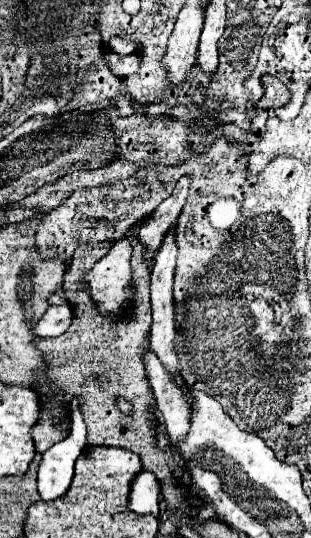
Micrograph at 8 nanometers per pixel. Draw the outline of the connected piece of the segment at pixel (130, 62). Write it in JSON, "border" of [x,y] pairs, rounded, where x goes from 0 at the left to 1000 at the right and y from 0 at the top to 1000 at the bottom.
{"border":[[[338,93],[338,115],[350,123],[350,130],[376,141],[376,145],[408,145],[421,138],[441,134],[453,112],[447,112],[447,100],[415,100],[415,104],[376,104],[363,100],[357,93]]]}

